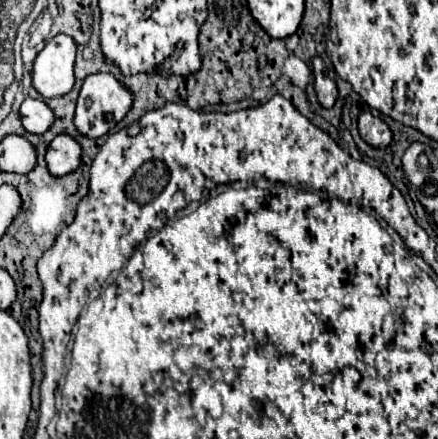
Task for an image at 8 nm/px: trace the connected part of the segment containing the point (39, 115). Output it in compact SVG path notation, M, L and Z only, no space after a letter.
M26 97L20 105L20 121L28 133L42 135L54 123L54 113L50 111L50 107L44 101Z

